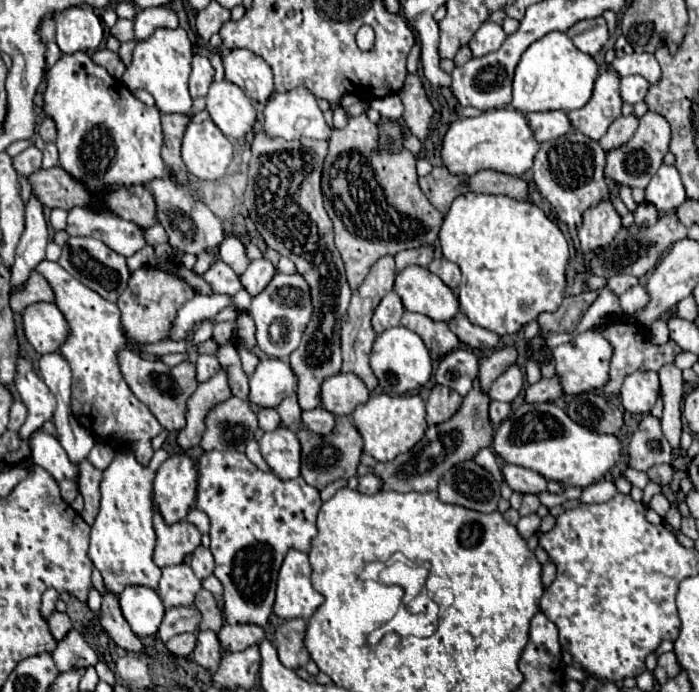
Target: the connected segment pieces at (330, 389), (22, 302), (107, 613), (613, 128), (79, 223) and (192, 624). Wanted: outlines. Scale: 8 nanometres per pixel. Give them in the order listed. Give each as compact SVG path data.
M338 373L322 385L322 405L338 417L350 415L358 405L366 403L370 397L364 381L354 373Z
M34 271L30 275L30 281L26 283L26 289L22 289L22 293L18 293L18 297L10 299L10 307L12 307L12 311L22 313L28 305L40 303L40 301L54 303L54 291L48 285L48 281L44 279L44 275L40 275L40 273Z
M108 593L102 597L102 627L118 647L126 651L140 651L140 653L144 651L142 641L132 633L130 625L122 617L122 611L114 593Z
M622 115L622 117L618 117L618 119L612 121L612 125L608 127L606 135L600 139L600 145L602 145L606 151L616 149L616 147L624 145L624 143L634 135L636 127L638 127L636 115L628 115L628 117Z
M72 207L68 211L68 235L88 235L100 239L118 255L130 257L146 247L144 229L134 221L124 221L112 211L94 211L90 207Z
M194 605L188 607L172 607L166 611L164 621L160 625L158 637L162 643L166 643L170 637L178 633L198 633L200 627L200 611Z

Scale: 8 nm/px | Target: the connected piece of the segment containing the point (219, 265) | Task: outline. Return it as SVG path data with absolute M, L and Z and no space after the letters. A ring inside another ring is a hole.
M216 261L202 277L206 277L206 281L210 281L214 293L234 295L242 289L242 283L240 283L238 275L224 261Z

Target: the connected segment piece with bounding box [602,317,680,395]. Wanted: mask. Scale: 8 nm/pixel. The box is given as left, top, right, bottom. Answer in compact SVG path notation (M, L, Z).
M618 317L612 321L614 321L614 325L610 325L610 329L606 329L606 337L610 337L610 343L614 345L614 357L612 357L612 365L610 365L610 381L602 387L602 391L606 395L612 395L612 393L618 395L626 375L630 375L638 369L658 371L662 365L674 363L676 353L680 353L680 347L674 341L668 341L666 345L650 345L650 341L644 335L644 329L638 329L638 325L630 325L630 321L618 321Z

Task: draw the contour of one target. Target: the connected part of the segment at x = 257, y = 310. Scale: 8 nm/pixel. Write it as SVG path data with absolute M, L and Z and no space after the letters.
M276 273L272 281L266 285L262 293L252 297L250 305L252 319L256 323L256 343L258 347L276 359L286 361L290 353L298 347L300 337L312 317L312 299L310 299L310 285L300 273L286 275L286 273Z

